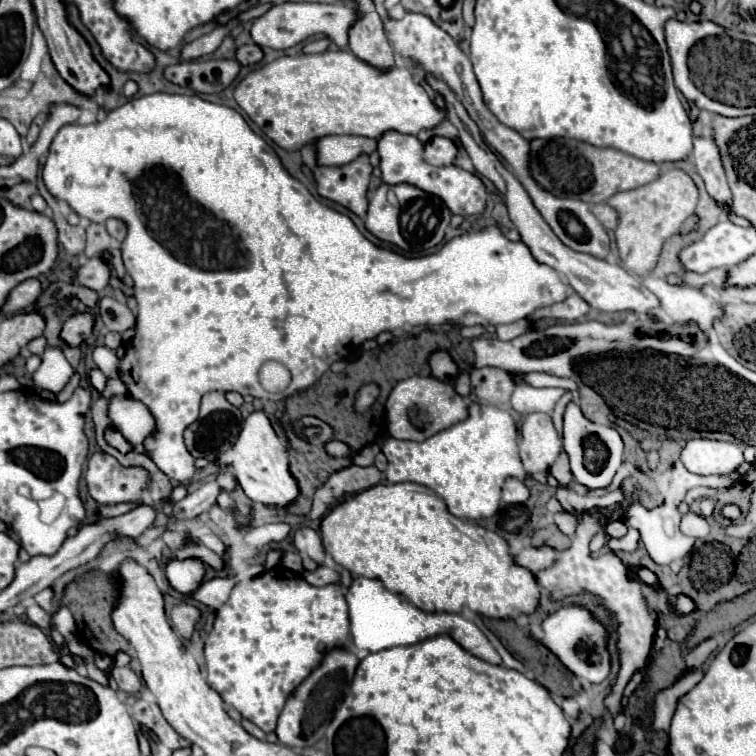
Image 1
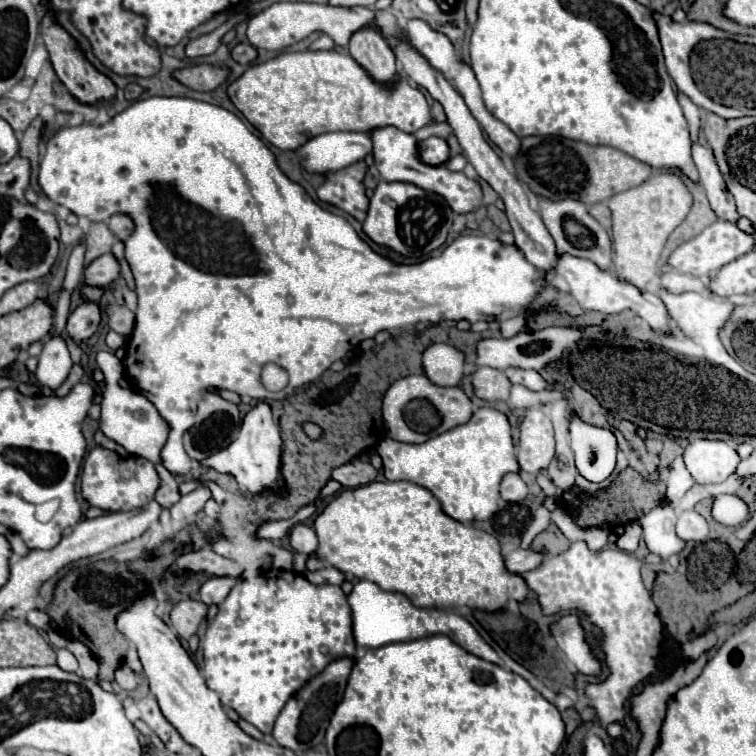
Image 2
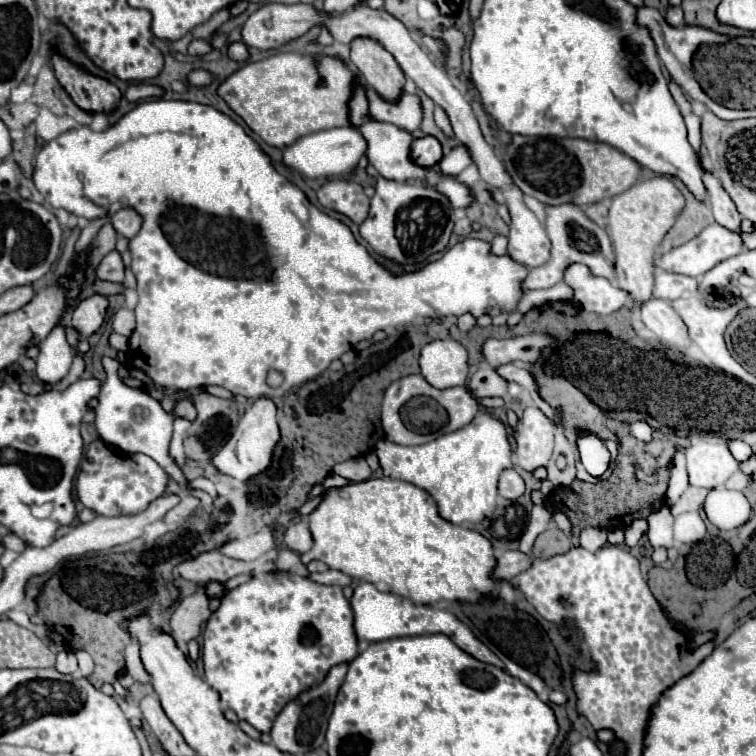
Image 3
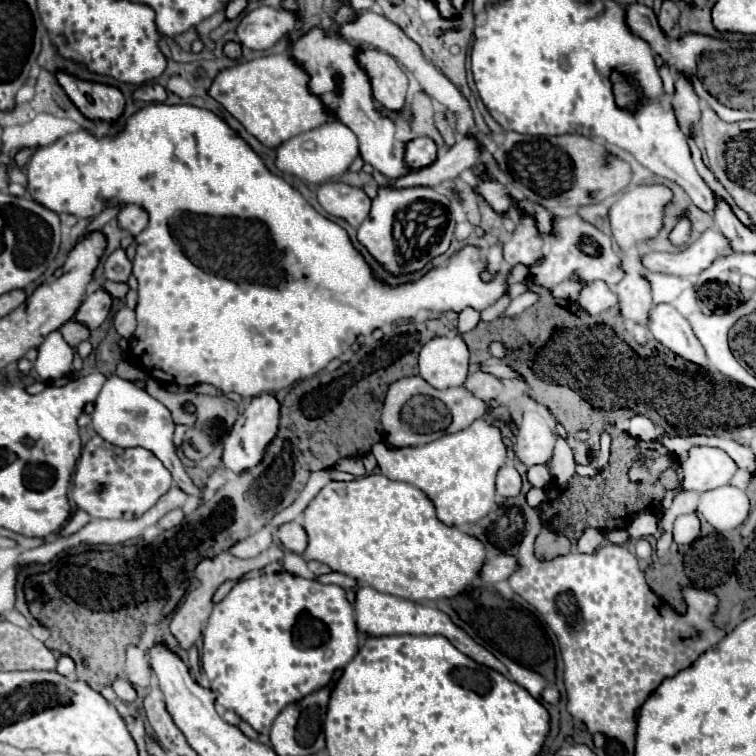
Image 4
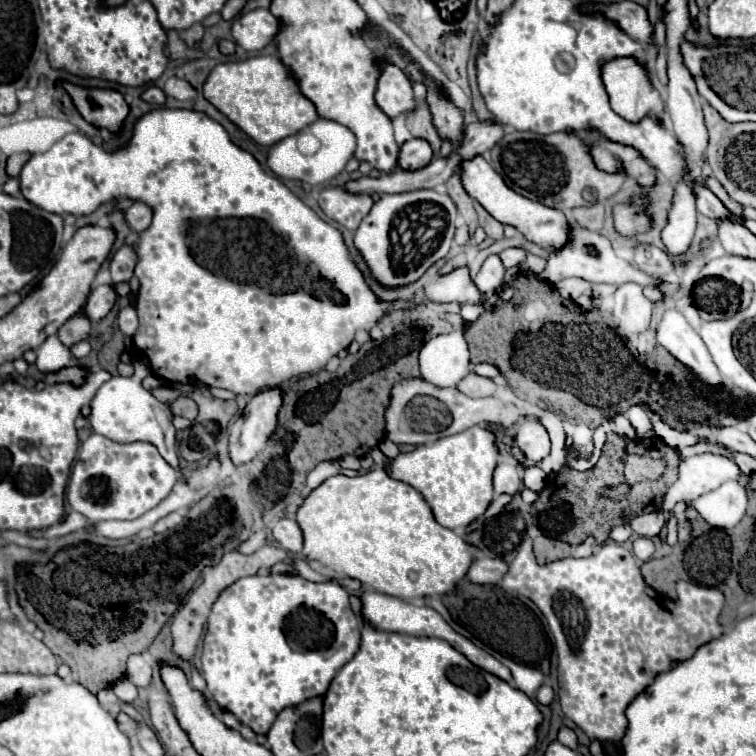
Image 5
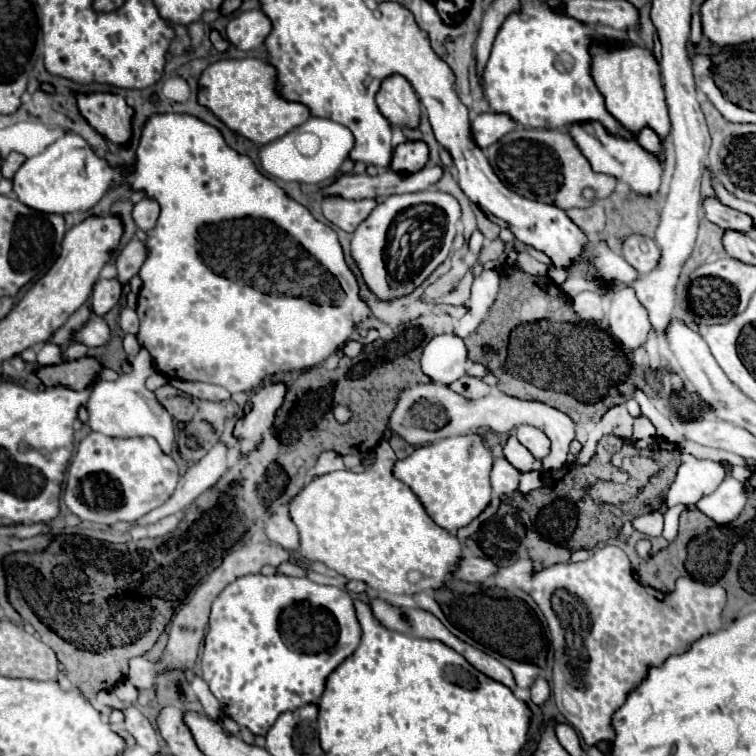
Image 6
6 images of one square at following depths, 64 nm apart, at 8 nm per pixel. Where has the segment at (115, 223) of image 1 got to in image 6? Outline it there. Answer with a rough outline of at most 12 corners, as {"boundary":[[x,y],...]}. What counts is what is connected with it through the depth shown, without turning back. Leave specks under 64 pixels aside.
{"boundary":[[142,198],[132,208],[134,224],[148,232],[160,214],[156,200]]}

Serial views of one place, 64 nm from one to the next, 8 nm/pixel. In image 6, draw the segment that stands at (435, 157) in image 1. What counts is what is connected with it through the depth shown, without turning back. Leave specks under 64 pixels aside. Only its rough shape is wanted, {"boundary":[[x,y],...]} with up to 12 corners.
{"boundary":[[420,140],[394,148],[392,170],[418,172],[428,164]]}

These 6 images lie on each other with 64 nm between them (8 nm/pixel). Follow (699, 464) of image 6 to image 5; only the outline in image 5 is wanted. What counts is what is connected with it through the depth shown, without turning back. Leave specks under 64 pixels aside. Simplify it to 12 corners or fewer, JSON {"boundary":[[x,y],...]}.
{"boundary":[[696,454],[680,462],[662,512],[696,500],[734,478],[738,466],[722,454]]}

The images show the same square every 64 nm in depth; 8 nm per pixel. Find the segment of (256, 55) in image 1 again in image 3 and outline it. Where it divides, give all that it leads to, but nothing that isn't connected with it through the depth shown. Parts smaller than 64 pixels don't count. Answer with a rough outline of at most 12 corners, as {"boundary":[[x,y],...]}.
{"boundary":[[234,42],[228,48],[228,56],[236,62],[250,58],[246,44]]}

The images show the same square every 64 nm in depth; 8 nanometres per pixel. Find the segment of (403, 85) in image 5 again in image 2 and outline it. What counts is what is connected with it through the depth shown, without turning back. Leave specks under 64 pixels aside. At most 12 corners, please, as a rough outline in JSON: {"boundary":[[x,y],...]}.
{"boundary":[[380,28],[350,38],[352,58],[378,82],[396,76],[396,54]]}

